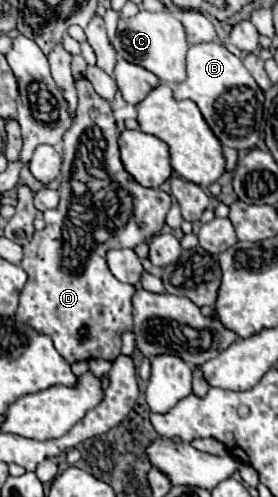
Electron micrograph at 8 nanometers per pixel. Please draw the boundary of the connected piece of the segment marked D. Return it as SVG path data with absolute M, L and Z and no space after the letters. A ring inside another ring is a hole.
M88 79L76 81L78 91L78 109L76 119L72 127L64 135L64 161L62 155L52 145L38 145L32 159L30 159L30 171L40 183L54 181L60 175L60 165L64 171L62 185L60 185L60 205L56 209L44 211L46 229L36 231L34 239L24 247L24 259L20 267L28 273L28 281L20 293L20 305L16 311L16 319L34 327L40 333L46 333L52 337L56 351L68 361L88 361L92 357L102 357L106 361L114 361L120 355L122 339L120 335L126 329L132 329L132 295L134 285L126 285L118 281L108 265L106 265L106 253L110 249L134 249L136 245L144 243L146 239L160 233L164 227L166 213L170 209L170 195L162 189L146 189L140 183L134 185L134 179L130 173L126 173L120 151L118 151L118 129L114 123L114 115L110 109L110 103L102 99L92 83ZM88 325L90 329L90 341L80 343L78 329Z

